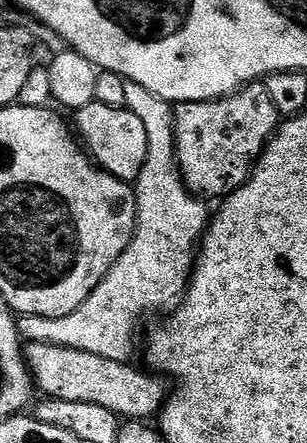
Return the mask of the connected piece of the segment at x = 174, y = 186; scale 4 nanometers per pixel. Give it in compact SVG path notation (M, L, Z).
M128 83L125 85L125 101L127 102L127 110L137 113L137 117L141 117L141 121L145 121L145 133L149 137L149 149L145 157L145 165L141 169L141 173L135 179L133 184L135 188L135 204L137 205L137 217L135 218L135 232L129 241L129 245L125 249L125 253L121 253L121 257L117 257L117 261L113 265L113 269L109 269L109 273L97 285L97 289L93 289L93 293L89 293L89 297L77 309L73 309L73 313L69 313L65 317L37 317L36 315L24 315L18 320L19 334L23 336L27 343L52 343L53 345L61 345L69 349L81 349L85 353L97 353L101 357L109 357L113 361L121 361L122 363L131 363L133 357L131 354L135 351L135 330L139 327L139 322L143 319L146 311L163 311L159 313L171 313L183 302L184 295L187 294L187 285L191 282L191 275L195 269L197 260L196 252L199 250L201 240L207 232L207 224L209 222L208 204L204 202L200 196L192 195L191 190L183 183L183 178L179 172L179 162L175 156L175 113L172 104L158 99L153 93L149 93L149 89L145 89L145 85L137 85L136 83Z

